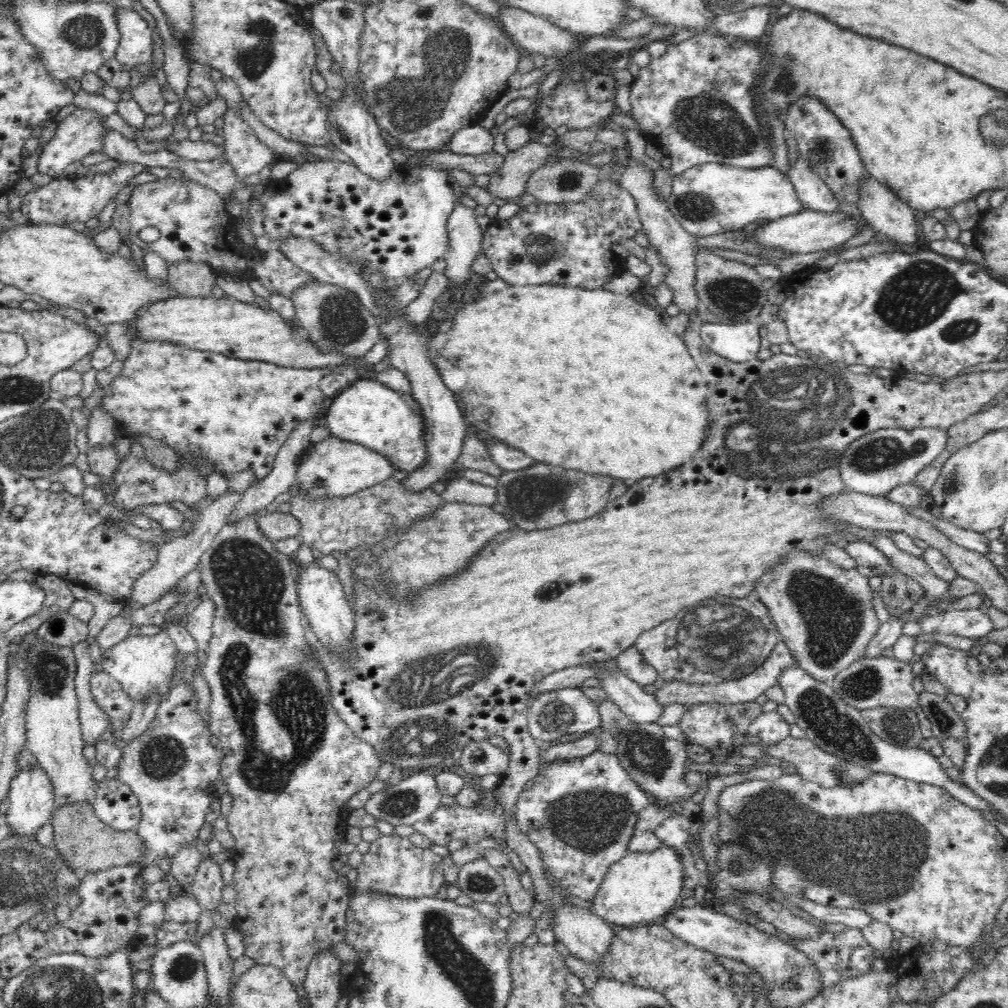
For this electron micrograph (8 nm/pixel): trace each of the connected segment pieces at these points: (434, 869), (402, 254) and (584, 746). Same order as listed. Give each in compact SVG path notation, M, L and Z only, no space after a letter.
M393 832L391 835L380 835L371 842L363 861L357 866L357 879L354 892L378 892L402 899L420 899L435 897L444 886L442 857L432 849L420 848L410 842L409 837L402 837Z
M331 158L327 159L308 159L304 160L304 164L300 164L300 168L294 170L289 176L286 176L284 180L269 180L267 181L264 194L259 198L262 204L263 228L266 236L270 237L276 244L286 237L300 237L314 239L316 243L320 244L320 247L324 247L324 251L336 255L339 260L343 260L349 266L353 266L359 273L362 264L368 264L369 268L378 270L385 280L392 281L394 283L397 280L410 279L412 276L416 276L418 272L426 270L427 267L431 267L432 264L440 259L445 259L446 251L448 250L448 221L450 215L455 208L455 197L457 195L458 188L455 185L449 170L440 170L434 168L414 168L412 166L397 167L396 171L391 173L391 176L378 182L368 175L362 173L356 165L346 164L346 162L334 161Z
M598 731L581 740L574 740L573 742L552 746L548 748L548 750L541 750L541 766L556 763L557 761L570 761L578 758L585 758L597 752L599 746L600 738L598 737Z

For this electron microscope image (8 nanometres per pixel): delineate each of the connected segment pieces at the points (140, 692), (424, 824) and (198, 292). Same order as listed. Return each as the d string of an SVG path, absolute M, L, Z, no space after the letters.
M162 630L157 636L136 636L126 638L111 650L102 651L102 672L106 672L116 683L122 685L122 691L128 694L134 703L156 693L160 702L171 690L171 679L177 672L177 657L181 654L172 638Z
M496 802L494 809L486 809L481 804L468 808L458 803L452 806L440 805L426 820L415 822L415 832L419 832L430 838L433 844L447 846L451 840L463 840L464 846L478 842L482 839L494 838L495 840L505 838L505 812Z
M178 262L168 266L167 282L176 289L176 296L205 297L212 295L217 273L204 262Z

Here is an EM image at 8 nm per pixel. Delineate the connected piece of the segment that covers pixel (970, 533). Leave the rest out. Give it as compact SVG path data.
M921 506L920 508L902 507L904 507L908 513L912 513L912 515L916 517L926 519L926 521L930 521L930 523L936 525L936 528L940 529L940 531L944 531L944 534L948 535L948 538L952 539L954 543L969 548L970 550L981 552L982 554L988 554L988 552L991 552L990 546L988 545L990 540L984 536L984 533L954 526L954 524L949 520L946 520L942 516L936 517Z

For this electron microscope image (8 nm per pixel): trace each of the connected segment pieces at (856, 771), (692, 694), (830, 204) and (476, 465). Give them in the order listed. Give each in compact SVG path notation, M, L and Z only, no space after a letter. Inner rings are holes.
M788 736L785 740L782 740L776 745L766 747L764 755L771 755L780 761L789 762L794 764L797 773L806 780L816 782L824 788L834 788L834 786L854 786L854 782L864 782L866 778L870 778L874 771L864 768L860 763L849 762L846 759L842 759L834 754L829 754L824 750L818 748L816 744L813 744L810 740L798 739Z
M780 640L779 644L776 644L774 651L767 657L767 660L760 667L757 667L754 672L744 676L744 678L720 681L720 684L687 684L680 680L674 680L674 682L668 681L663 685L657 685L658 690L653 695L664 707L674 703L687 705L697 705L698 703L733 705L736 703L752 702L759 696L764 695L769 688L780 684L780 676L784 674L784 670L790 668L790 666L798 666L795 660L792 657L792 653L788 651L786 643Z
M799 157L794 164L790 165L790 171L787 174L801 199L804 211L814 210L829 214L838 212L838 200L826 181L812 169L809 160Z
M471 431L462 444L459 460L468 469L486 472L499 478L500 474L504 474L504 469L494 463L494 459L488 453L486 447L487 439L481 435Z

